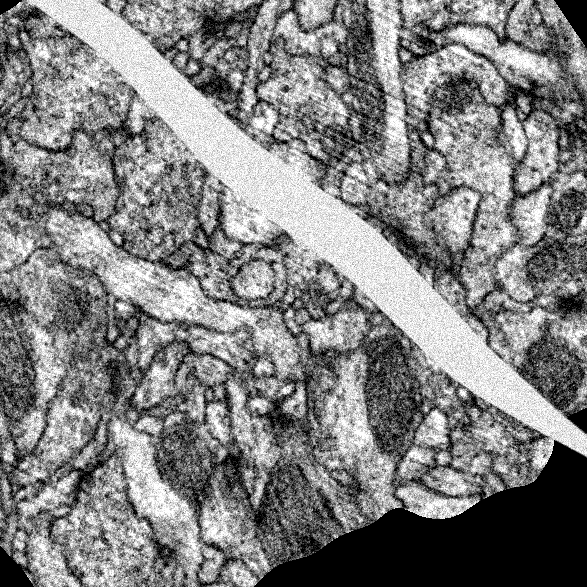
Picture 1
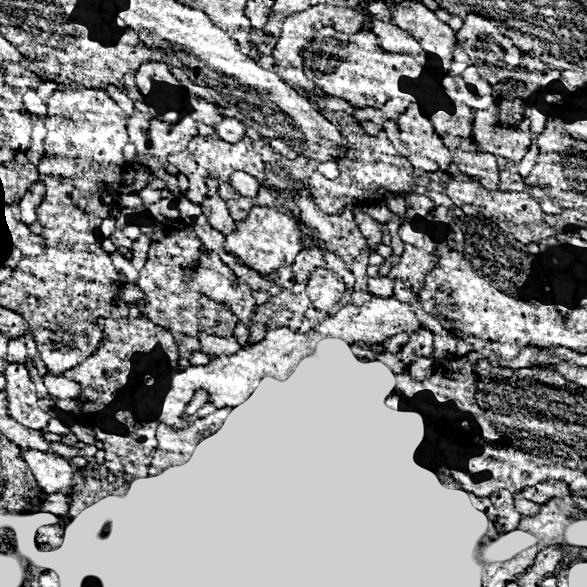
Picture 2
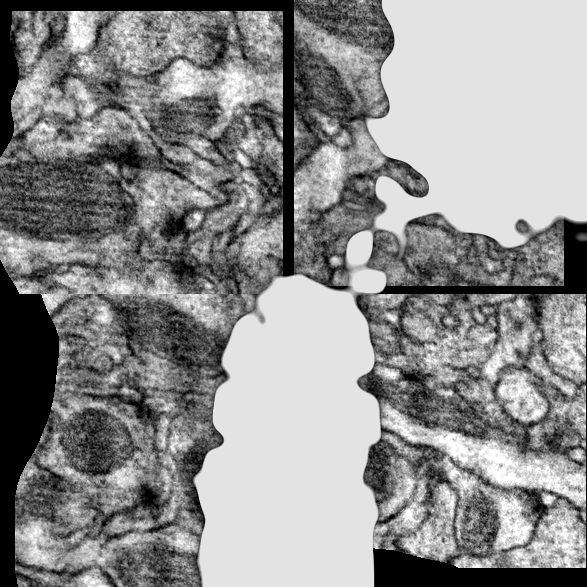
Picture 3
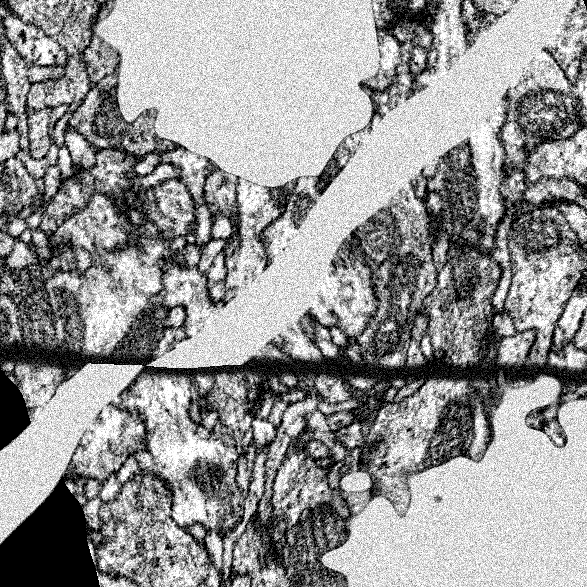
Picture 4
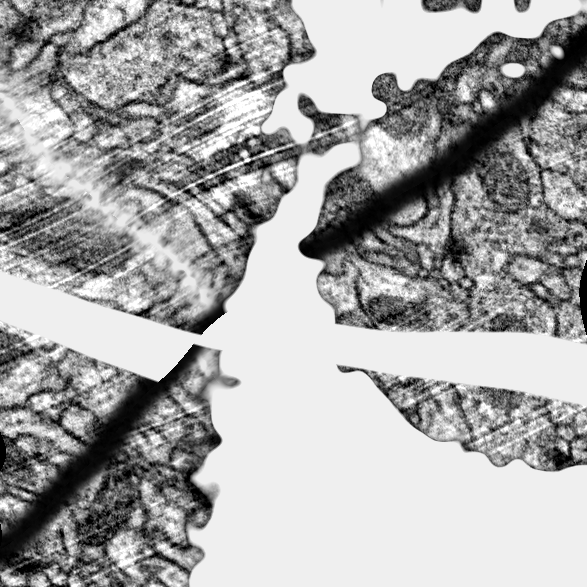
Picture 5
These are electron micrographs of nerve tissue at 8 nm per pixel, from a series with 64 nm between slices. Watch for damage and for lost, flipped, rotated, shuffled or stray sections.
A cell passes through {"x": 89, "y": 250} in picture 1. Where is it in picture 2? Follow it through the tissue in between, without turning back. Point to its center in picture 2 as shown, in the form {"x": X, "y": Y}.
{"x": 273, "y": 364}

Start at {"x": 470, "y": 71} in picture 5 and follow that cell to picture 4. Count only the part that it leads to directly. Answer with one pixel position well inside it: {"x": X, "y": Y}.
{"x": 22, "y": 255}

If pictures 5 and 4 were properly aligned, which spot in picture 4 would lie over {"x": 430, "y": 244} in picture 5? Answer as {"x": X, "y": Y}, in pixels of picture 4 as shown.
{"x": 198, "y": 163}

